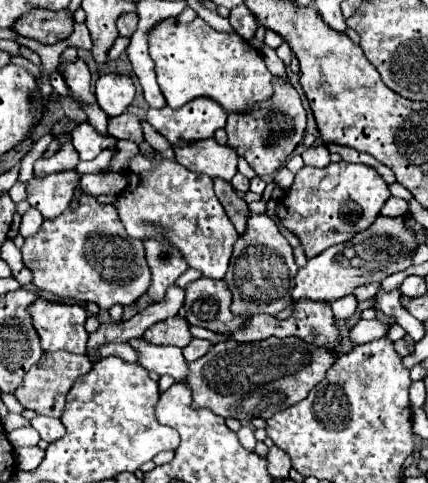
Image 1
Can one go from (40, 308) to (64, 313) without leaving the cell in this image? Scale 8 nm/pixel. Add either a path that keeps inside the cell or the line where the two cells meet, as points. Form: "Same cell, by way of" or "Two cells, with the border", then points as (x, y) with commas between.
Same cell, by way of (52, 311)

